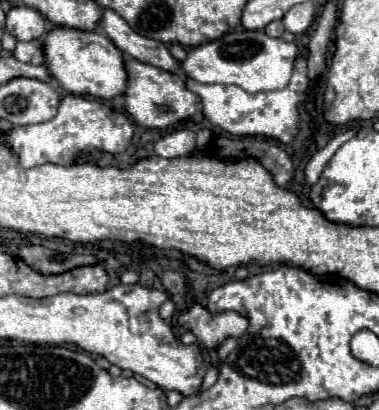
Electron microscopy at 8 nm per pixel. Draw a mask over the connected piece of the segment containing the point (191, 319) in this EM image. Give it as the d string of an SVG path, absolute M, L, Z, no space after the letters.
M192 303L180 317L178 325L196 335L204 349L218 349L228 337L240 337L248 329L248 317L236 311L210 313L202 303Z

